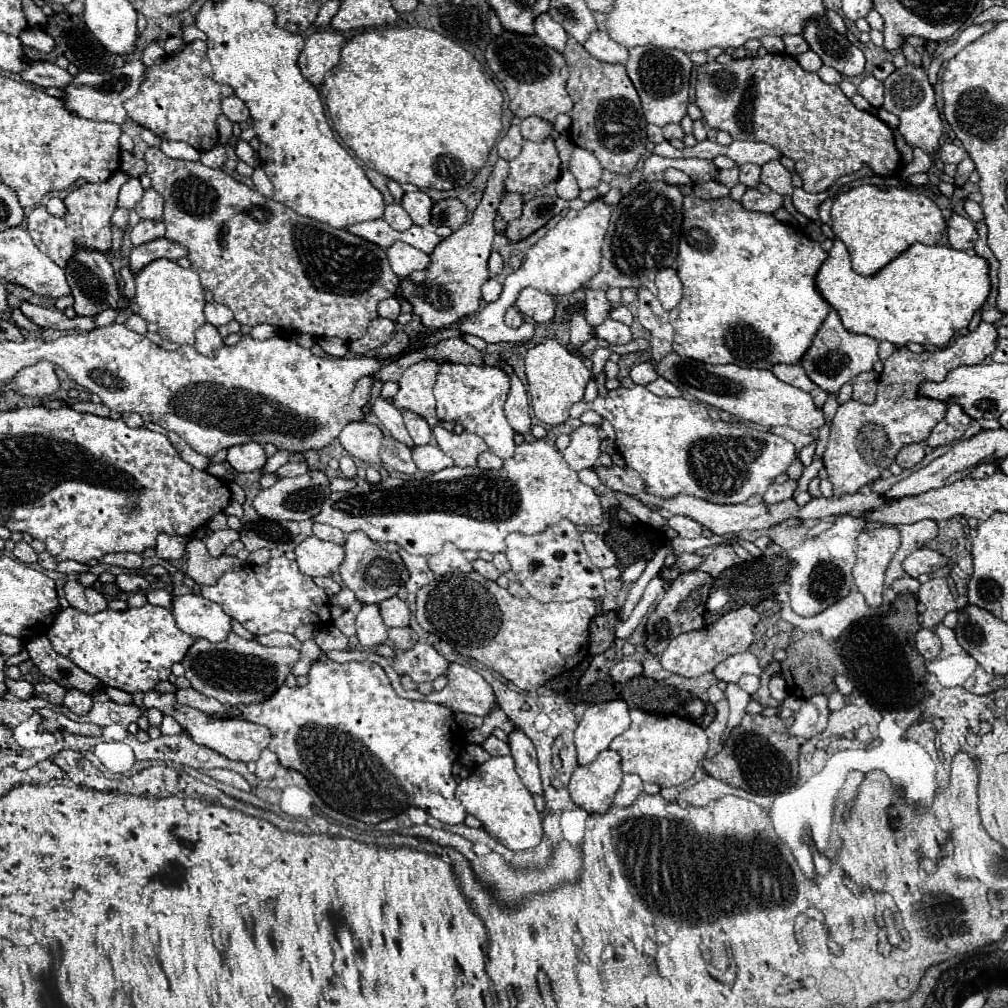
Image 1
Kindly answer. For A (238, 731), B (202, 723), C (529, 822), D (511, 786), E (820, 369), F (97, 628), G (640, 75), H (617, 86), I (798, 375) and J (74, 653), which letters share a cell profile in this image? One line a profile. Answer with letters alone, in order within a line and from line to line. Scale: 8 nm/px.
A B
C D
E
F J
G
H
I

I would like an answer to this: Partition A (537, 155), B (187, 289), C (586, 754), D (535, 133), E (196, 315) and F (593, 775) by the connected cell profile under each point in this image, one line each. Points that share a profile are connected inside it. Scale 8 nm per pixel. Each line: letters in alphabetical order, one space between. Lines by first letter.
A
B E
C
D
F

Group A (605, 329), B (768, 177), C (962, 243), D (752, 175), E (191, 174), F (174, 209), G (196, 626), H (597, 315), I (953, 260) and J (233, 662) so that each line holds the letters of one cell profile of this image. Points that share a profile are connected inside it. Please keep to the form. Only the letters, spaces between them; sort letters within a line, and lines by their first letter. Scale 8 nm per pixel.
A
B
C
D
E F
G
H
I
J

